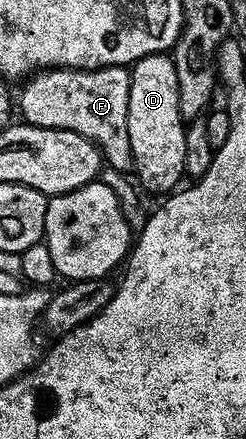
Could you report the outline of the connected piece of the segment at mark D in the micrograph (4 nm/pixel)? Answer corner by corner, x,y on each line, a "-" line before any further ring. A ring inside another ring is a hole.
169,53
149,54
129,67
130,87
128,88
128,144
133,173
138,173
137,185
143,190
151,190
157,196
166,196
183,181
184,136
186,126
180,112
180,90
176,84
176,68

